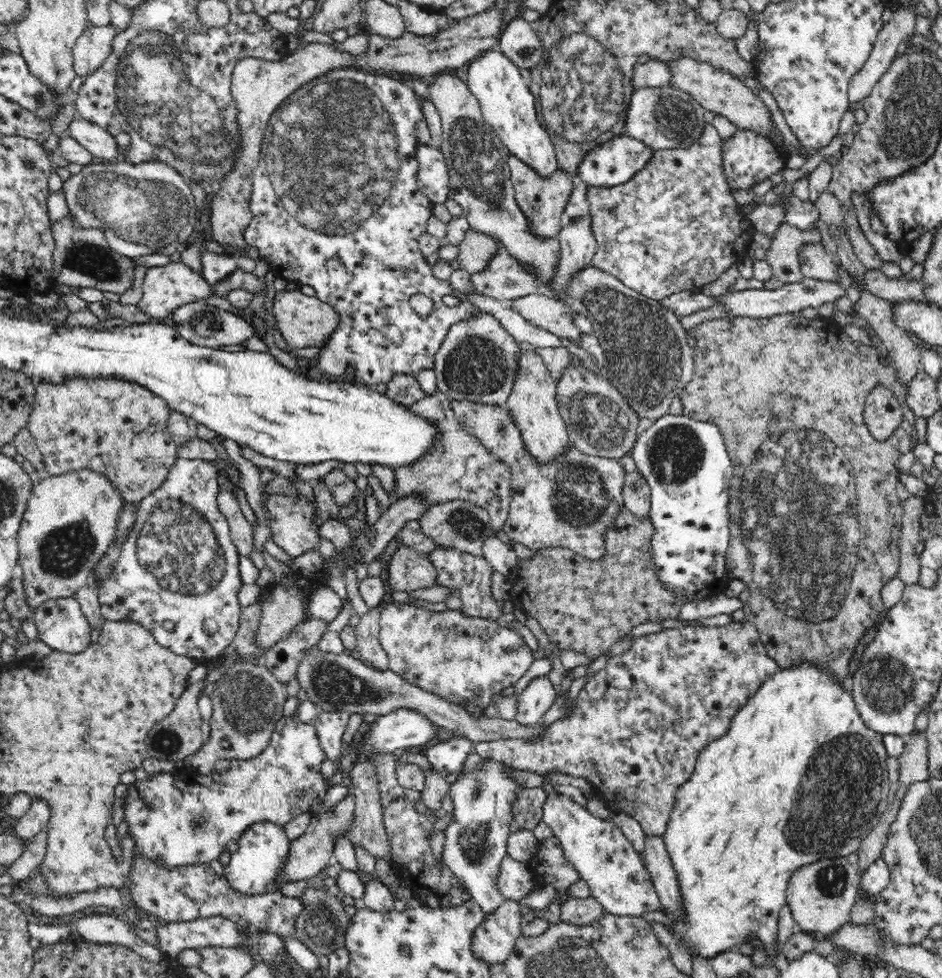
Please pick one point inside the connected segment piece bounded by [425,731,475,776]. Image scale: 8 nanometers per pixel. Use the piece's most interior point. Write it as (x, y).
(447, 756)

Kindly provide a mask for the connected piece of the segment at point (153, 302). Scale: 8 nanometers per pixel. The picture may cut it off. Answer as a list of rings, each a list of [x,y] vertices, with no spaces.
[[[182,261],[168,263],[164,266],[149,268],[143,281],[143,297],[137,303],[142,313],[150,315],[151,318],[166,318],[183,304],[202,301],[202,298],[212,296],[212,287],[194,272],[194,268],[186,266]]]

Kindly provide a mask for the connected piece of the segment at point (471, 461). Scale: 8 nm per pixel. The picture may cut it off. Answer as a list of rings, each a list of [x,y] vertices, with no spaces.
[[[438,392],[436,396],[426,396],[409,408],[439,426],[441,433],[435,445],[414,466],[396,468],[396,500],[408,494],[421,494],[429,504],[468,500],[485,508],[490,515],[493,529],[503,528],[509,515],[511,503],[512,469],[496,458],[482,443],[471,435],[456,420],[451,399]]]

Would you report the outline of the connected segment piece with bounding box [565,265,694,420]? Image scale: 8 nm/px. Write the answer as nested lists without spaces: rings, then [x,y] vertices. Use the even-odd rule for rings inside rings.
[[[594,265],[580,271],[571,280],[565,303],[572,308],[571,312],[584,314],[592,321],[596,337],[609,359],[608,372],[612,377],[609,382],[626,398],[638,417],[656,420],[668,414],[672,399],[678,397],[684,386],[690,383],[694,371],[693,348],[686,342],[688,334],[682,329],[680,319],[674,313],[668,312],[657,300],[637,293],[616,277],[596,269]]]

